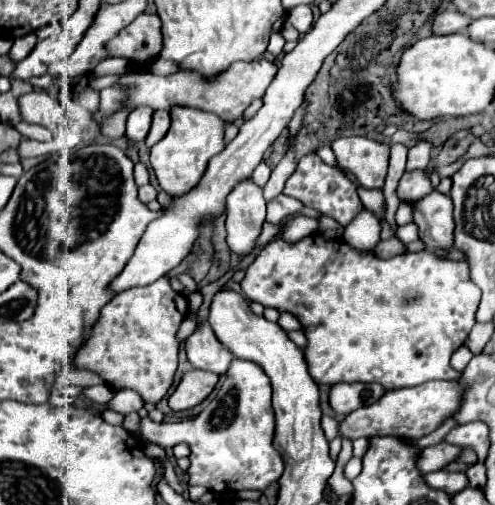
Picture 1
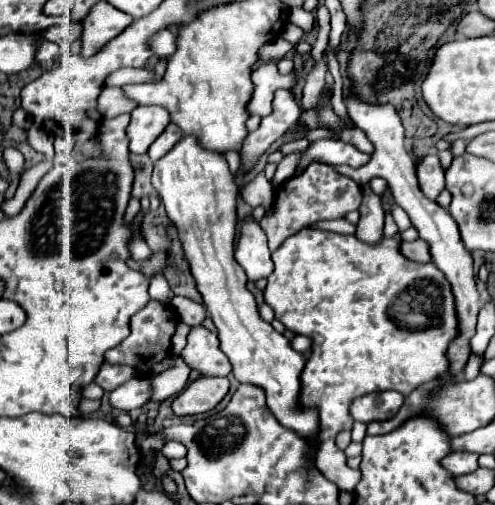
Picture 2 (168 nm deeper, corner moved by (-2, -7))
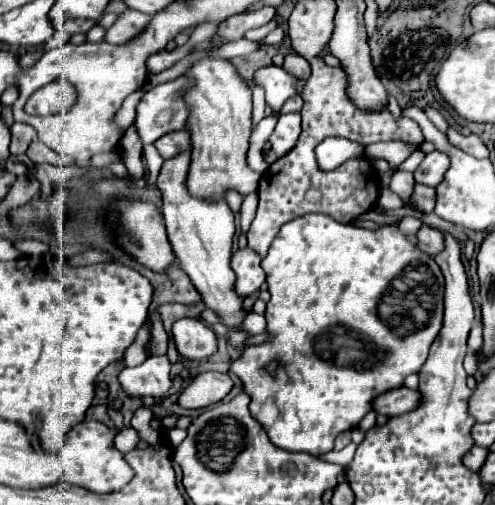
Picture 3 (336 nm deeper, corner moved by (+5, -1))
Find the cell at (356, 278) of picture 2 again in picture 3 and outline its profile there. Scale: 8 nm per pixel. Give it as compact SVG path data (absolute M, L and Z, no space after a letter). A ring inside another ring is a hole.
M306 214L280 228L268 256L262 260L268 292L272 294L266 308L266 334L270 340L246 348L238 360L230 362L230 372L240 378L244 392L252 400L252 416L264 426L274 446L290 452L308 452L312 456L332 450L334 438L344 430L356 428L380 394L400 388L404 378L416 374L426 362L430 344L442 328L444 276L434 258L416 256L418 248L408 240L420 226L422 222L418 218L406 216L400 224L368 230L340 224L328 214ZM404 226L414 226L414 232ZM326 326L350 326L350 330L366 334L370 342L378 342L378 346L386 350L386 362L378 362L374 370L338 370L338 366L330 366L330 362L318 358L314 350L314 338L318 338ZM272 362L276 362L276 370L268 372ZM270 404L276 408L274 414L270 414Z

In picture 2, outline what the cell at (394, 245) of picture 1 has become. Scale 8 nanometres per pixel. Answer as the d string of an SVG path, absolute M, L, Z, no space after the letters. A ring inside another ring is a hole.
M423 240L401 242L401 254L413 262L429 262L429 246Z

